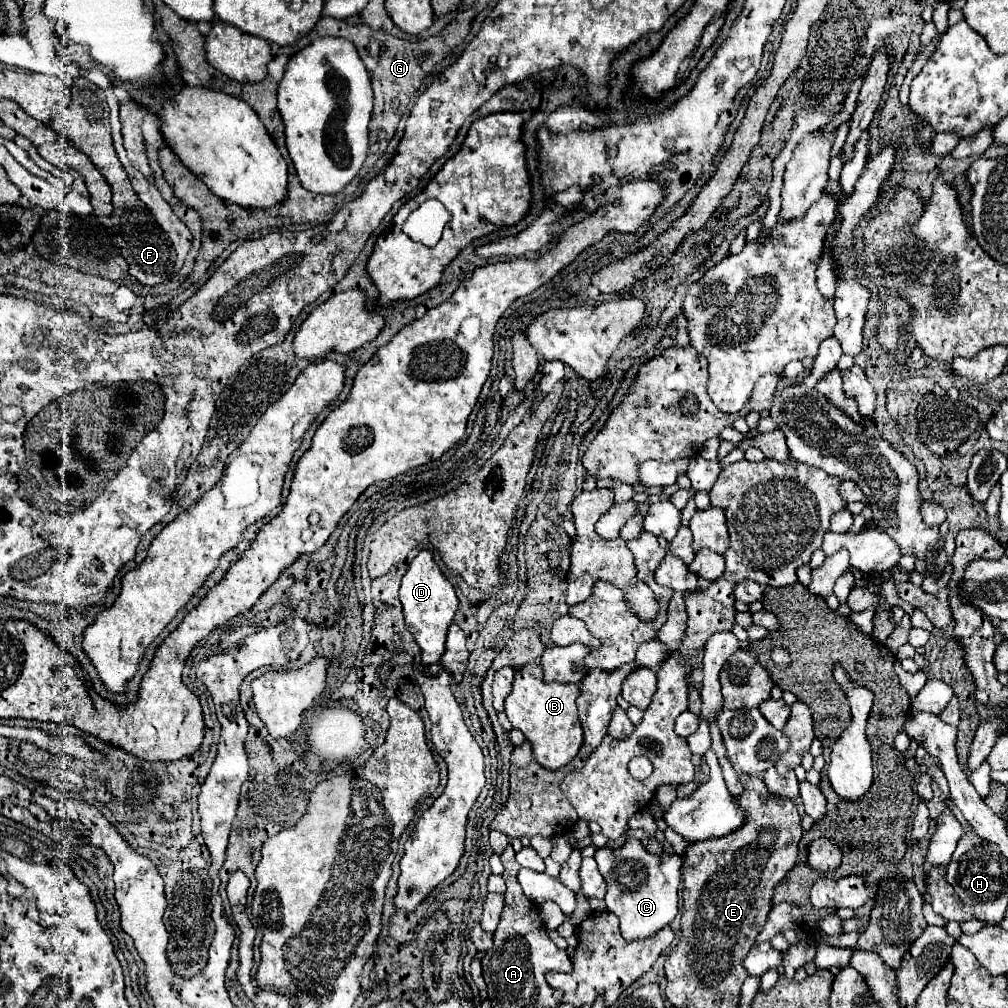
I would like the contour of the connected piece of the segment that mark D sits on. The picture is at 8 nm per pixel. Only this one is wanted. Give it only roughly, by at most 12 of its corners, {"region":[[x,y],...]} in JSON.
{"region":[[429,550],[401,580],[407,630],[425,664],[445,652],[457,596]]}

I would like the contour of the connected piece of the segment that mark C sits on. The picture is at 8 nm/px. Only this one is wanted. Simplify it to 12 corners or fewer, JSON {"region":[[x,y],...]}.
{"region":[[639,838],[599,848],[605,904],[625,940],[679,912],[681,856]]}

